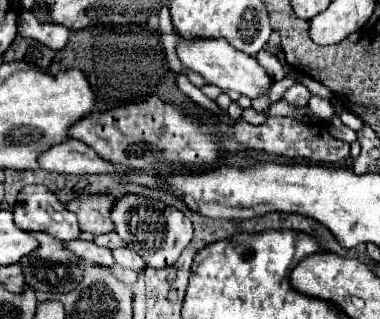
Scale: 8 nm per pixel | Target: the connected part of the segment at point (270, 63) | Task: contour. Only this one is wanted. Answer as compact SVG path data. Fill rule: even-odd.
M262 49L262 51L256 55L256 59L258 59L258 63L266 69L266 73L268 73L274 81L278 81L278 79L282 79L282 77L284 77L282 63L280 63L274 55L270 55L266 49Z

